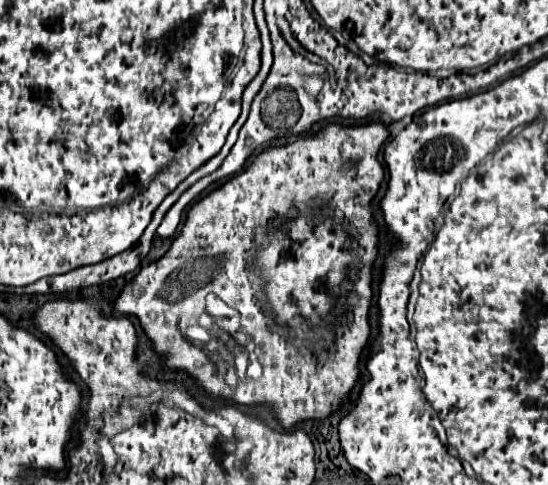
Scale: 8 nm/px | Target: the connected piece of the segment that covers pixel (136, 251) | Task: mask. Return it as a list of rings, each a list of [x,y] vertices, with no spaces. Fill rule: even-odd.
[[[262,62],[260,64],[260,72],[254,76],[254,80],[246,86],[246,90],[244,90],[244,94],[242,94],[242,112],[240,112],[240,116],[238,116],[238,120],[234,122],[234,126],[230,128],[230,134],[228,134],[228,138],[226,138],[226,144],[222,146],[222,150],[214,156],[214,158],[210,158],[206,164],[202,164],[198,170],[194,170],[186,180],[182,180],[180,184],[178,184],[178,188],[174,190],[174,192],[170,192],[170,196],[166,196],[164,200],[162,200],[162,204],[156,208],[156,212],[154,212],[154,216],[152,216],[152,222],[148,224],[148,228],[146,228],[146,232],[142,234],[142,240],[138,240],[138,244],[134,246],[134,248],[128,248],[126,252],[122,252],[122,256],[112,256],[110,260],[102,260],[102,262],[98,262],[98,264],[90,264],[90,266],[82,266],[82,268],[76,268],[74,272],[68,272],[68,274],[62,274],[62,276],[52,276],[52,278],[46,278],[46,280],[38,280],[38,282],[34,282],[32,286],[26,286],[26,290],[30,290],[30,294],[64,294],[64,292],[72,292],[72,290],[80,290],[80,288],[88,288],[88,286],[94,286],[94,284],[104,284],[104,282],[108,282],[108,280],[114,280],[114,278],[120,278],[120,276],[124,276],[124,274],[128,274],[128,272],[132,272],[132,270],[136,270],[138,268],[138,264],[142,262],[142,258],[148,254],[148,250],[150,250],[150,246],[152,246],[152,238],[154,238],[154,234],[156,234],[156,228],[158,228],[158,224],[162,222],[162,218],[164,218],[164,214],[168,212],[168,208],[180,198],[180,194],[188,188],[188,186],[192,186],[196,180],[200,180],[202,176],[206,176],[206,174],[210,174],[210,172],[214,172],[220,164],[222,164],[222,160],[228,156],[228,152],[230,152],[230,148],[234,146],[234,142],[236,142],[236,138],[238,138],[238,132],[240,132],[240,128],[242,128],[242,124],[246,122],[246,116],[248,116],[248,110],[250,110],[250,104],[252,104],[252,98],[256,96],[256,92],[260,90],[260,86],[262,86],[262,82],[266,80],[266,76],[268,76],[268,72],[270,72],[270,64],[266,64],[266,62]]]

